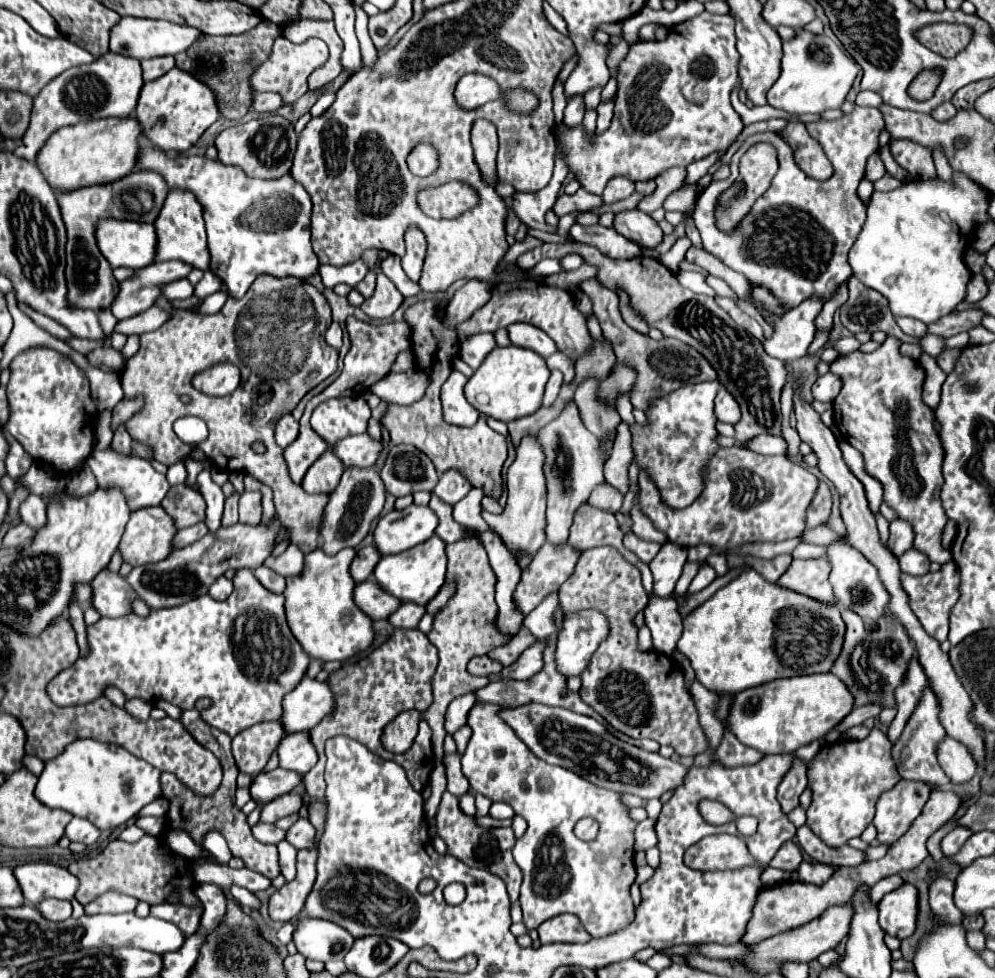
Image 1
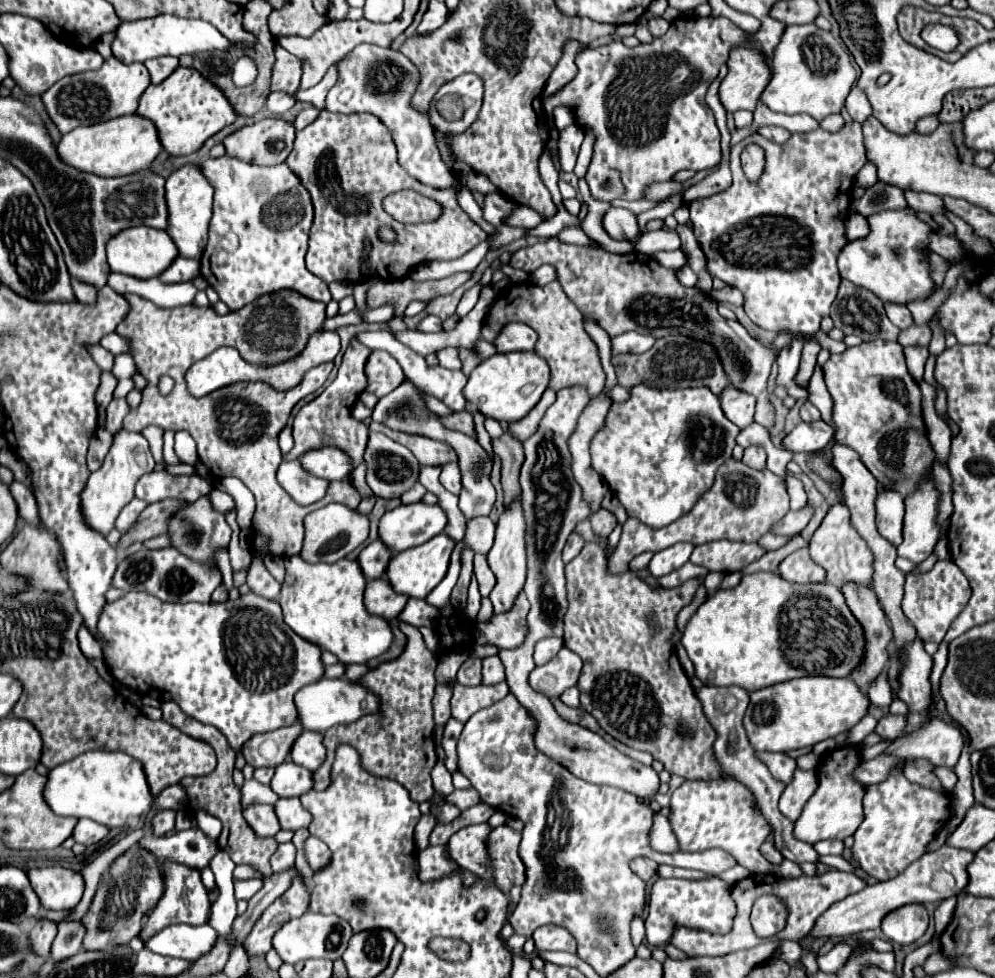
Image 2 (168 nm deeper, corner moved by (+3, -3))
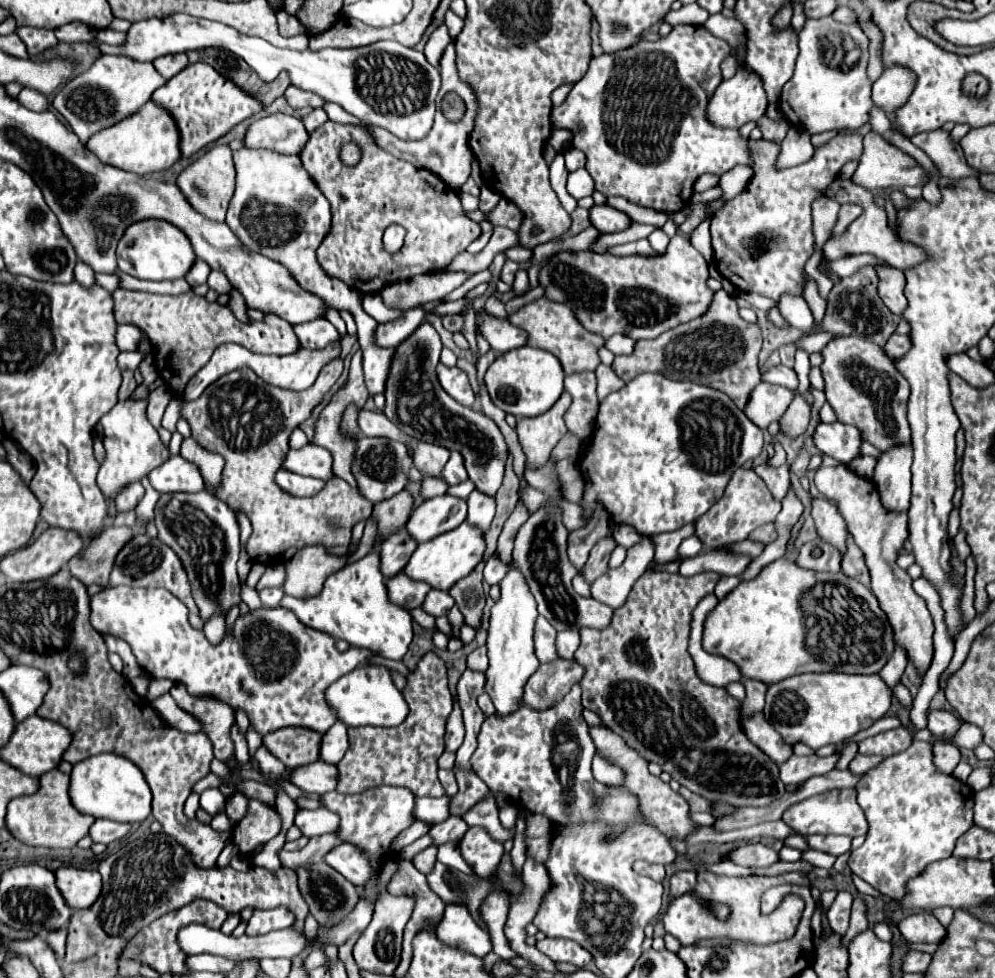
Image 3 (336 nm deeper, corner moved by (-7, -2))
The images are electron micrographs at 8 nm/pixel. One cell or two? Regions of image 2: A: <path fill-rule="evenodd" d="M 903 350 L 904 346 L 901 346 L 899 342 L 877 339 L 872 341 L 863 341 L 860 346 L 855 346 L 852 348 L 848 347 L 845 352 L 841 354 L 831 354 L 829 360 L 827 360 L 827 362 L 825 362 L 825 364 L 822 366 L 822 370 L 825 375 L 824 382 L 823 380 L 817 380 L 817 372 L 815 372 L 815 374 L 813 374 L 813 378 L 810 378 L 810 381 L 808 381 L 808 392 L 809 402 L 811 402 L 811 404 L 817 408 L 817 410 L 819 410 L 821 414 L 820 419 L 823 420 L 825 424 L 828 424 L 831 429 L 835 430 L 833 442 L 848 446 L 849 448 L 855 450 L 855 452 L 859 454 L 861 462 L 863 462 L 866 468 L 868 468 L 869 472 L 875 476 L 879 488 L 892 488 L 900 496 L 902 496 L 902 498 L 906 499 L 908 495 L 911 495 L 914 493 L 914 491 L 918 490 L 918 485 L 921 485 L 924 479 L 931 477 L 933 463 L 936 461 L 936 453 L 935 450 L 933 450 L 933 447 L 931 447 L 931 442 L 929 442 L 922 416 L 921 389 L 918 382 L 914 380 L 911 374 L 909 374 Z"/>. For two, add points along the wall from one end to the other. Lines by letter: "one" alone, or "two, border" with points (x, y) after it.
A: two, border (824, 381), (832, 400), (831, 416), (835, 429)

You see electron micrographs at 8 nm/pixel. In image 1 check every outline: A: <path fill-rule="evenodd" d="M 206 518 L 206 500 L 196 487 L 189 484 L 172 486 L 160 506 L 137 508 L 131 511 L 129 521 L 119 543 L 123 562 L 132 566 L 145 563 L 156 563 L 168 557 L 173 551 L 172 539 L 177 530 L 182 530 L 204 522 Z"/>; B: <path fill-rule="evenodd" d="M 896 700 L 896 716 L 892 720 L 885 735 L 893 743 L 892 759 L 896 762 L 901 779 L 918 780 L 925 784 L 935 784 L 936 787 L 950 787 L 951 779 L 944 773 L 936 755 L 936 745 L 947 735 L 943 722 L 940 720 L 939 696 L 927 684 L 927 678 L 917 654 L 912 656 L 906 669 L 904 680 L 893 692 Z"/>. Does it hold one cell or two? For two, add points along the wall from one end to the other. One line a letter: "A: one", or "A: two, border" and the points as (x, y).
A: two, border (160, 505), (170, 516), (177, 529)
B: two, border (926, 683), (910, 714), (894, 744)

